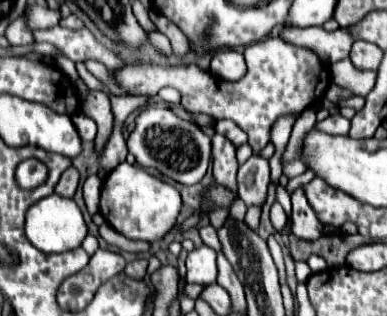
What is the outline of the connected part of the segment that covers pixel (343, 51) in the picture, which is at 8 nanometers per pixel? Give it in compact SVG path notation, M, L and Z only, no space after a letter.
M283 26L279 36L289 44L315 52L321 58L321 62L325 62L325 64L347 58L351 44L353 44L353 38L347 32L347 28L339 28L335 32L325 32L321 26L313 26L313 28Z

